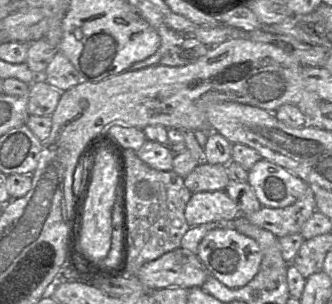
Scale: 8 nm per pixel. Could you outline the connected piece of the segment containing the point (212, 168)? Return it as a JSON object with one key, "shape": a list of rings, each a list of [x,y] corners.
{"shape":[[[200,162],[185,178],[185,186],[192,192],[225,190],[230,178],[226,165]]]}

